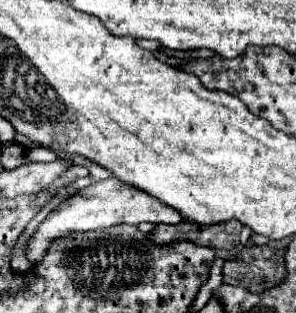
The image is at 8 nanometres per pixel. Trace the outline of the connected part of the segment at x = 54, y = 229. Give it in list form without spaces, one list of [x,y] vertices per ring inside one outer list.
[[[96,181],[92,185],[88,185],[86,189],[74,193],[72,197],[68,197],[66,201],[62,201],[58,205],[58,209],[54,209],[38,227],[38,231],[34,233],[32,241],[30,241],[30,253],[28,259],[30,263],[38,263],[46,251],[46,247],[50,245],[52,239],[68,233],[68,231],[90,231],[90,229],[106,229],[118,223],[130,223],[130,225],[138,225],[142,221],[150,221],[150,223],[168,223],[168,225],[178,225],[184,221],[184,217],[164,205],[162,201],[158,201],[156,197],[144,193],[142,189],[128,185],[128,183],[114,183],[114,181]]]

